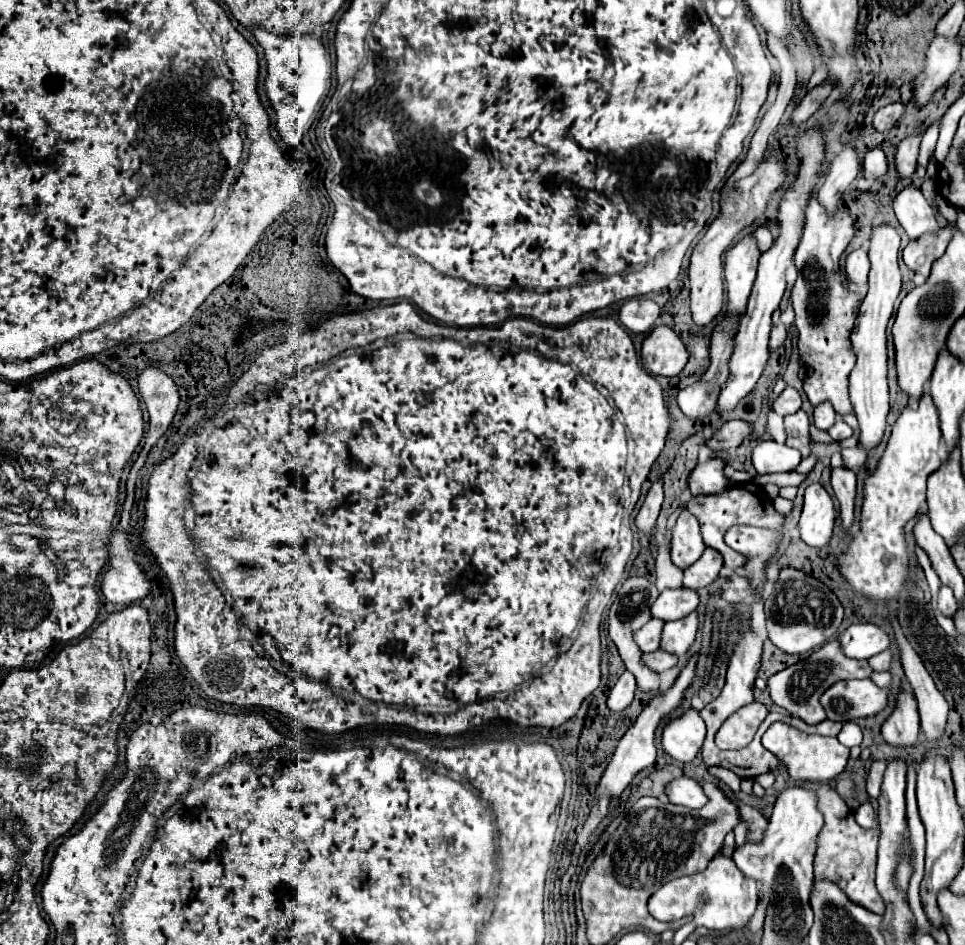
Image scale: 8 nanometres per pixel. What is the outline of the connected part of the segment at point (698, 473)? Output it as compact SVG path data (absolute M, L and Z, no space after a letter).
M714 457L706 463L698 463L688 475L688 489L692 495L708 495L720 493L726 487L726 477L722 473L724 461Z

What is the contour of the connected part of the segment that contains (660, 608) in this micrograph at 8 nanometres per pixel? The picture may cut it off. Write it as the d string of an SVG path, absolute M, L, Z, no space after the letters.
M686 587L680 589L666 589L660 593L656 603L650 607L652 617L662 621L682 619L698 607L698 593Z

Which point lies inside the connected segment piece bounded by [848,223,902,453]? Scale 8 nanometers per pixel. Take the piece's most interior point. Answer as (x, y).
(868, 389)

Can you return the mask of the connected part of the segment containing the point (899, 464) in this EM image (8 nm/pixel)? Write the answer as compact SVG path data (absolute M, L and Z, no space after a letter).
M926 391L922 399L916 403L908 403L900 417L896 419L892 427L892 435L888 441L888 447L876 467L876 471L866 479L864 485L864 505L862 505L862 515L860 515L860 533L852 539L848 545L848 551L838 557L838 567L846 581L856 589L862 591L864 595L876 599L876 601L886 601L892 599L900 593L904 585L904 577L908 571L908 551L906 551L906 541L904 541L904 525L908 519L914 519L920 507L926 503L926 479L930 473L934 473L942 465L940 457L940 441L942 433L938 427L938 411L934 411L934 401L930 399L930 393Z

